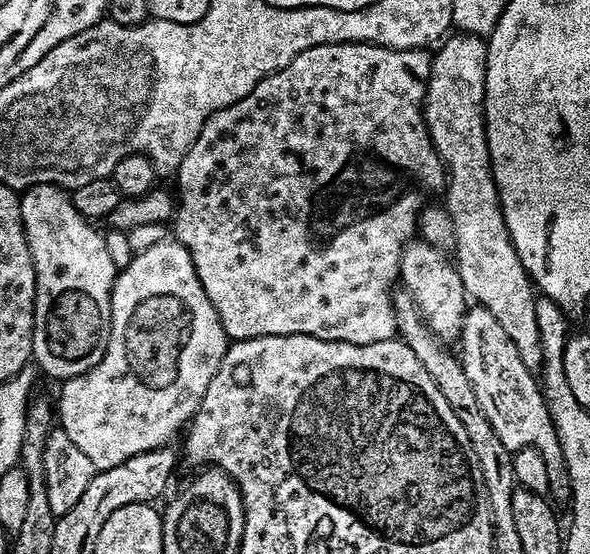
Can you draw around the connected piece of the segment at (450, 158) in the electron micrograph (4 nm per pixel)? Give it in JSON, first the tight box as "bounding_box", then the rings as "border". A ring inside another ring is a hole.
{"bounding_box":[423,32,543,371],"border":[[[456,32],[448,36],[439,47],[439,50],[434,50],[431,58],[431,78],[427,81],[427,94],[423,100],[423,117],[427,121],[427,130],[433,147],[443,161],[443,168],[447,170],[445,208],[447,214],[453,219],[453,232],[457,234],[453,260],[461,275],[461,283],[468,298],[474,304],[489,310],[496,317],[497,323],[501,323],[503,330],[509,334],[509,339],[513,339],[514,345],[517,346],[517,352],[521,354],[525,367],[539,371],[543,367],[543,348],[537,331],[537,311],[535,310],[537,293],[517,255],[515,244],[511,242],[511,236],[503,218],[503,205],[499,202],[499,188],[495,185],[495,176],[489,159],[487,128],[483,118],[487,43],[482,36],[474,33]]]}

